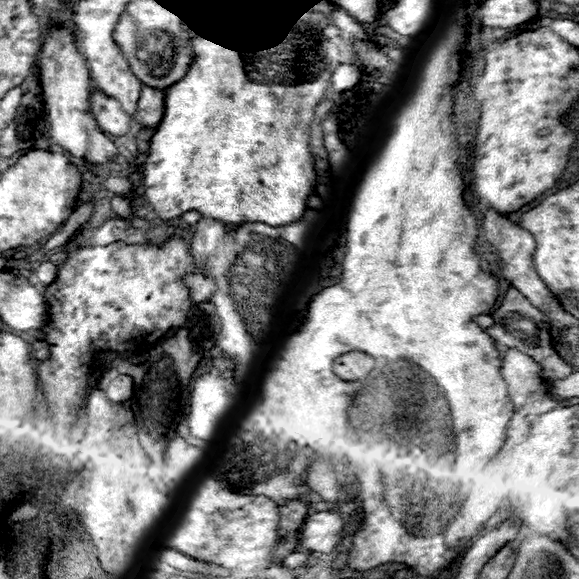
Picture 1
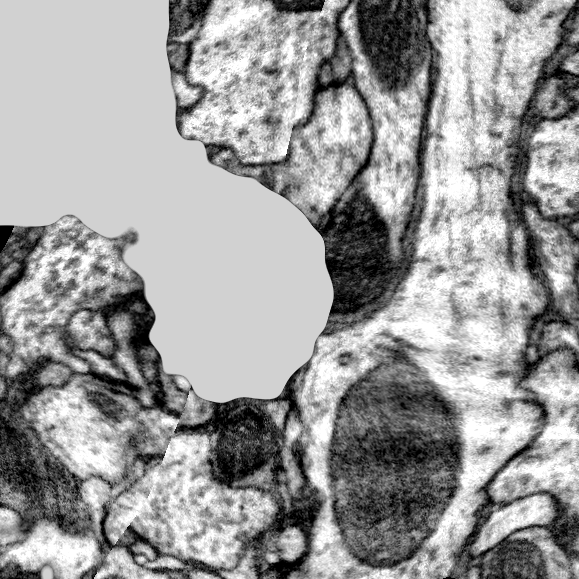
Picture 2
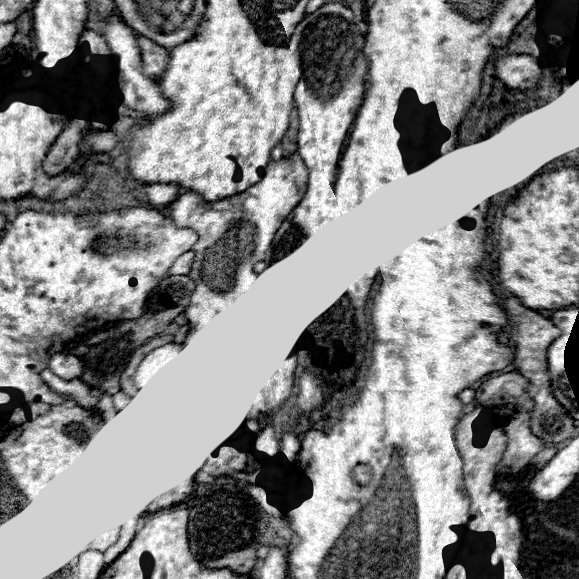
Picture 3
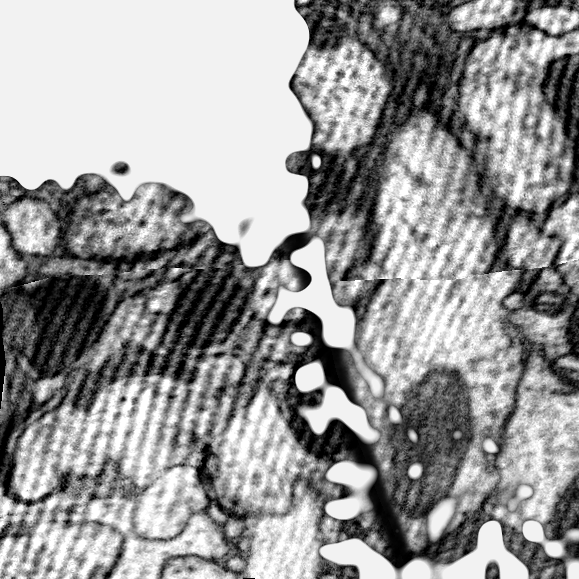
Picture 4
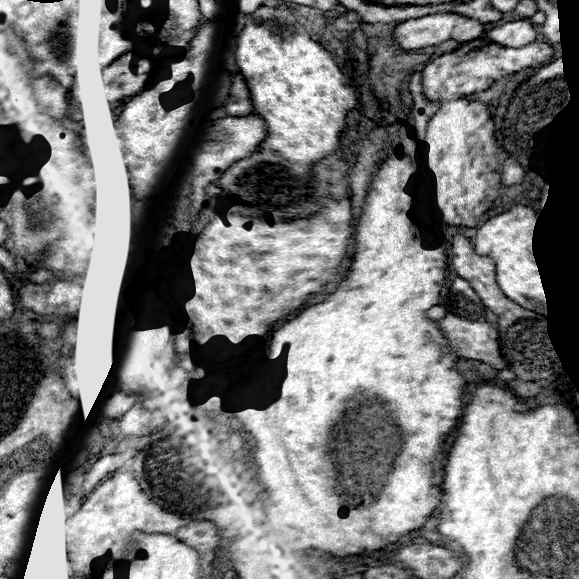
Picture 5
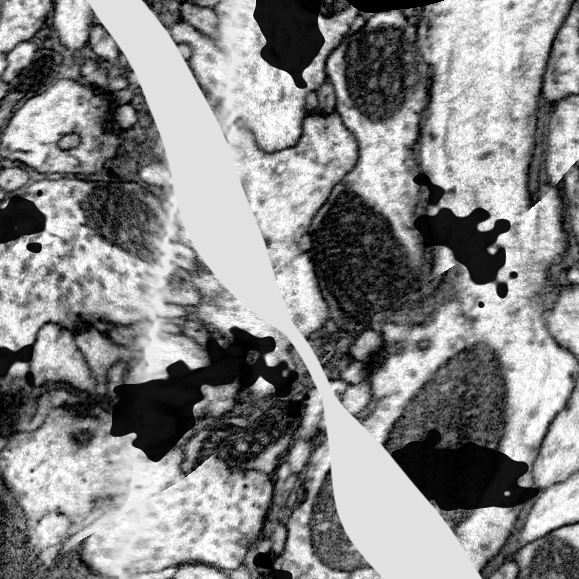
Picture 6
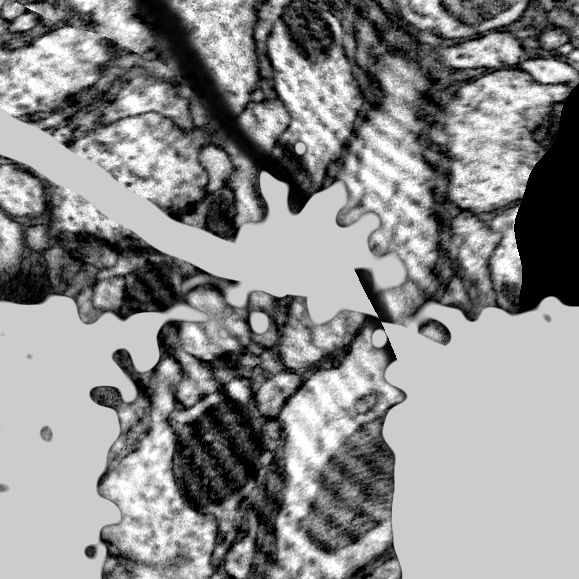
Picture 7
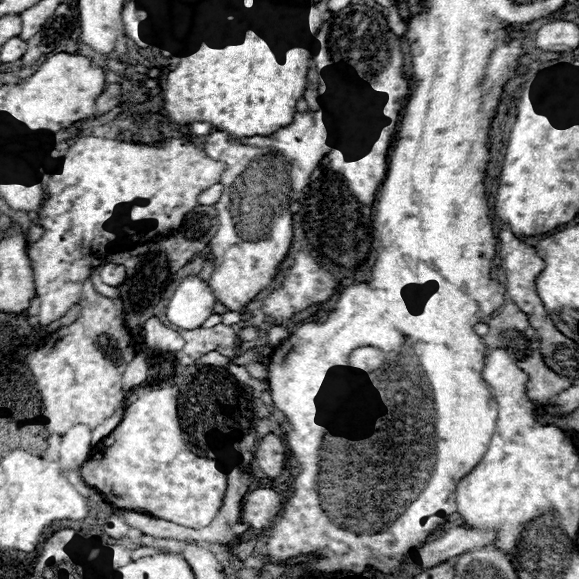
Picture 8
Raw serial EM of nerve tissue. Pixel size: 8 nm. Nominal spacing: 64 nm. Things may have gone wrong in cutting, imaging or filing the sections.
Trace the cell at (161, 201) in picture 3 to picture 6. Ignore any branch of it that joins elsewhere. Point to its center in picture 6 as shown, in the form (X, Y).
(156, 175)

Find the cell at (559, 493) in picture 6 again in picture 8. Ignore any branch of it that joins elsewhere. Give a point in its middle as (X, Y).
(459, 541)

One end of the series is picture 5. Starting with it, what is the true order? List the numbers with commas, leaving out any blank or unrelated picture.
5, 4, 7, 1, 8, 3, 2, 6

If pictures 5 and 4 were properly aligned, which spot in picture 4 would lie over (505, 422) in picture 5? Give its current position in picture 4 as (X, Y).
(547, 407)

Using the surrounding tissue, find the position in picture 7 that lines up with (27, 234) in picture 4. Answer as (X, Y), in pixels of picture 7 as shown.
(17, 201)

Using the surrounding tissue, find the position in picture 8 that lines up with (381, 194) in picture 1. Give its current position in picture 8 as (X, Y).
(405, 196)

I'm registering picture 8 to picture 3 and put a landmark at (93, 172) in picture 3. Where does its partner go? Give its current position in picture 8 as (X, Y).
(144, 107)

